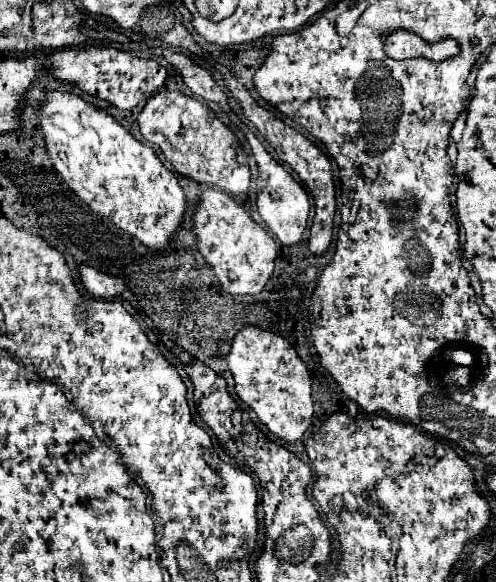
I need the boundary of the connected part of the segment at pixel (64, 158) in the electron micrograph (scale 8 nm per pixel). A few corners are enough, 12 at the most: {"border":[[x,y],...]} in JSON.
{"border":[[47,92],[53,168],[93,212],[163,250],[187,202],[107,112]]}

